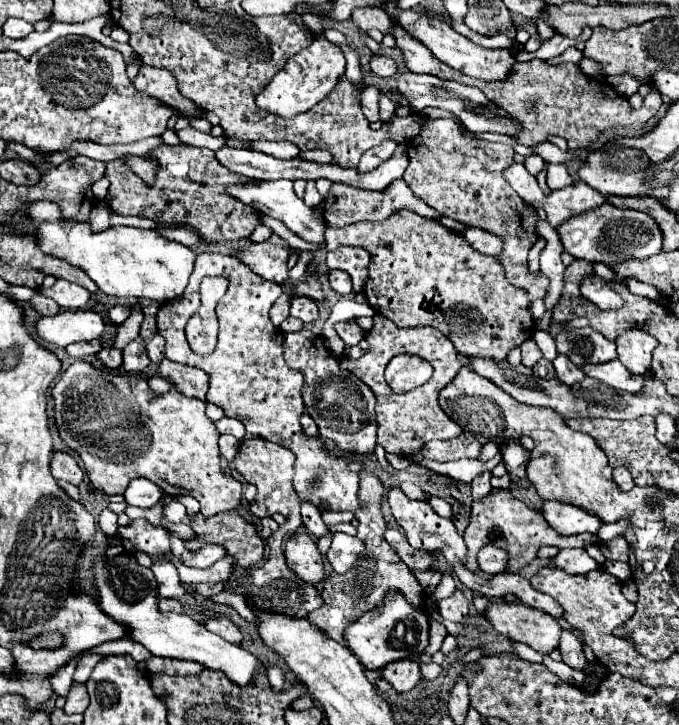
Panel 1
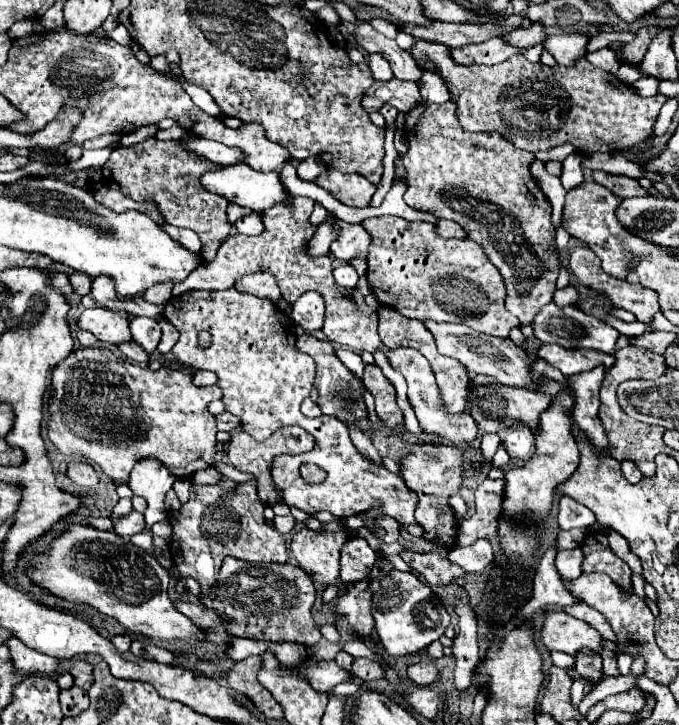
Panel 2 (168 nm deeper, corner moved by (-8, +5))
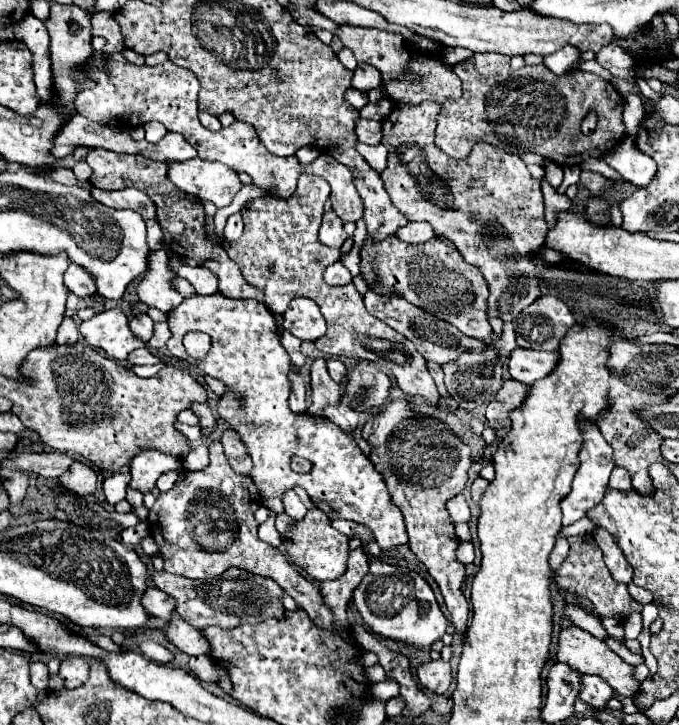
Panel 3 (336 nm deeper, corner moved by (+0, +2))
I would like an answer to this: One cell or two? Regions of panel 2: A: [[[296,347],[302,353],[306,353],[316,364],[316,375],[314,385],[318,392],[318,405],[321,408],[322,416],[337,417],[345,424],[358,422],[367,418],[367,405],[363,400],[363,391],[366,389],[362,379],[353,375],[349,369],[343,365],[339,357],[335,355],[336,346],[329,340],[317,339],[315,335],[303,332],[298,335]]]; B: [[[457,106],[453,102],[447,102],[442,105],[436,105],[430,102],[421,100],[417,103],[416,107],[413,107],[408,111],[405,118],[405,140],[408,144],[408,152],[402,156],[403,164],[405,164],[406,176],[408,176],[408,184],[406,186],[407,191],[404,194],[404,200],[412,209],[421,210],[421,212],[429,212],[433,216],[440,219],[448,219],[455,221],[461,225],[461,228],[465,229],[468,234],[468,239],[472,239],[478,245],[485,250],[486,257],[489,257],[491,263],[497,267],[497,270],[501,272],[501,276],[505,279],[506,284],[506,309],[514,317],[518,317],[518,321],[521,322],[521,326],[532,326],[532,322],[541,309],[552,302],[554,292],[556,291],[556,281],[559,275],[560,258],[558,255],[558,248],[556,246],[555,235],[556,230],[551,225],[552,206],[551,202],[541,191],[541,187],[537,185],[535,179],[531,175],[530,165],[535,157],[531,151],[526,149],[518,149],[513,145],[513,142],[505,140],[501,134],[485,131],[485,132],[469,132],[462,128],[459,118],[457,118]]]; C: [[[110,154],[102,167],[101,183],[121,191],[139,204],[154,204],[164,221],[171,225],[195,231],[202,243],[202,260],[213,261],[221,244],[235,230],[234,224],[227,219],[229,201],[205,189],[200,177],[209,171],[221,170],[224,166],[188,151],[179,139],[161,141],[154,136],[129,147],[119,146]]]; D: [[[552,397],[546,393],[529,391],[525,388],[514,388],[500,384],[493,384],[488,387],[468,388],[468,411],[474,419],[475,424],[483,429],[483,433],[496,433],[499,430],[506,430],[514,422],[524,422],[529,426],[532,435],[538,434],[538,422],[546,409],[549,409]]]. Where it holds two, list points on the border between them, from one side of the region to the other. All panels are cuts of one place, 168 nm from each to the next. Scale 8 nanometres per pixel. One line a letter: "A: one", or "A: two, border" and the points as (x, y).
A: one
B: one
C: one
D: one

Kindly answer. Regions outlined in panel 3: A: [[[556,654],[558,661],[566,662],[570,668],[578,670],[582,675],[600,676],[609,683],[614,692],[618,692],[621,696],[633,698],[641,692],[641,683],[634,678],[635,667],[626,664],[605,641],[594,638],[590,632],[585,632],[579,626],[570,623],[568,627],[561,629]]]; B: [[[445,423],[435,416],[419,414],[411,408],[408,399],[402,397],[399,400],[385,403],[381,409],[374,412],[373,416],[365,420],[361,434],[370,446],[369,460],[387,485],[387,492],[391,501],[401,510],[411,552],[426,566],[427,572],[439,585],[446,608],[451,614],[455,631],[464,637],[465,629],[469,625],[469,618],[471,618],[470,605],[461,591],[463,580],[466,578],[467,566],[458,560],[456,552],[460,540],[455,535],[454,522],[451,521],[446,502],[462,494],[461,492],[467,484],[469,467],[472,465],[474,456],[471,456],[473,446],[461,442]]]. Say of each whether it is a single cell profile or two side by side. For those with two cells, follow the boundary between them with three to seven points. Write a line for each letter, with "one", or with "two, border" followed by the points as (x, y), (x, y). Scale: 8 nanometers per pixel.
A: one
B: one

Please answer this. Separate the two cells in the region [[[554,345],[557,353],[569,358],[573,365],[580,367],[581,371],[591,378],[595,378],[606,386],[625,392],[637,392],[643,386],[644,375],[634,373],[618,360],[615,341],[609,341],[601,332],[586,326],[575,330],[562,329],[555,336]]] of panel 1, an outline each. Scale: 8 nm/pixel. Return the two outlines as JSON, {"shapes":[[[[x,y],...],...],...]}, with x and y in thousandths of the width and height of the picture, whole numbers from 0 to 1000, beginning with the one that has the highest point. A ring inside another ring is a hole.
{"shapes":[[[[870,448],[847,455],[828,454],[817,463],[816,476],[822,488],[837,492],[839,499],[850,506],[862,502],[884,502],[910,494],[906,470],[897,470],[885,458],[870,452]]],[[[910,494],[884,502],[862,502],[854,509],[863,519],[906,538],[932,542],[944,538],[947,532],[948,517],[928,512]]]]}

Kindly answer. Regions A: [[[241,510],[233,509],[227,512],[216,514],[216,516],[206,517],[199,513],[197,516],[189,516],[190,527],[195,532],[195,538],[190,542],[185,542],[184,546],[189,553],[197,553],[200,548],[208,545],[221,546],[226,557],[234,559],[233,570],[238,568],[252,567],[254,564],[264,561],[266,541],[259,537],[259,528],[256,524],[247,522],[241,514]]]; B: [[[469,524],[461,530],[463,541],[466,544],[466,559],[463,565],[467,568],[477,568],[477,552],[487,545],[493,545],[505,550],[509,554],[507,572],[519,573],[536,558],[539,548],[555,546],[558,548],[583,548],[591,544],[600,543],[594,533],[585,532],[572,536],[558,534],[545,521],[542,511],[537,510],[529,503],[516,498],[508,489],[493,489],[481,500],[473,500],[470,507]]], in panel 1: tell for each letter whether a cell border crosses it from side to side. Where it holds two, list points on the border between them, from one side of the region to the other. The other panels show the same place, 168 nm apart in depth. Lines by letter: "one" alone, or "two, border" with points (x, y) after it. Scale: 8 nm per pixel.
A: one
B: one

